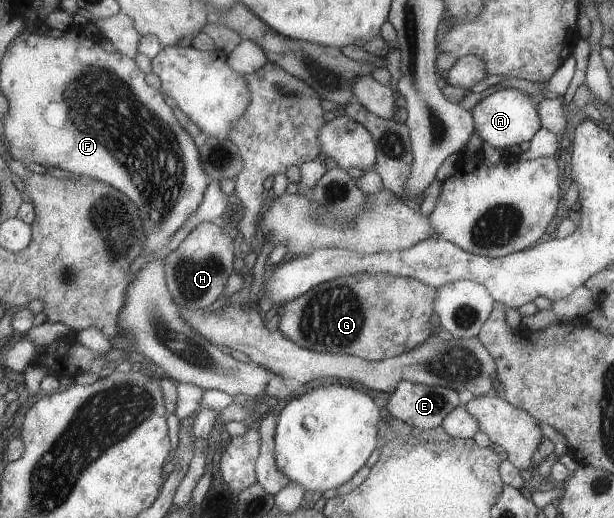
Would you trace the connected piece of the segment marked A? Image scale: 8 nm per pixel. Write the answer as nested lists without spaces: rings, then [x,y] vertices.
[[[515,88],[493,91],[470,109],[474,132],[483,142],[501,152],[511,146],[518,146],[523,141],[529,141],[540,128],[540,119],[536,112],[536,105],[532,102],[532,96]]]

